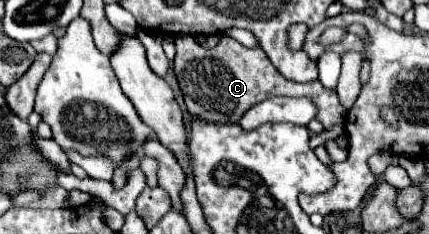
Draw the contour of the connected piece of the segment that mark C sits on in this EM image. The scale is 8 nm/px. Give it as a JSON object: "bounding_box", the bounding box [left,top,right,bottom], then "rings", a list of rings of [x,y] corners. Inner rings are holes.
{"bounding_box":[173,35,345,129],"rings":[[[175,35],[177,55],[173,69],[179,81],[179,87],[185,95],[185,105],[191,115],[197,115],[211,123],[231,123],[239,121],[245,111],[269,97],[311,97],[317,107],[317,119],[325,129],[345,121],[345,109],[341,107],[335,89],[325,89],[319,81],[313,83],[293,83],[285,79],[269,61],[261,47],[243,47],[231,37],[223,37],[217,47],[207,49],[197,45],[191,35]]]}

